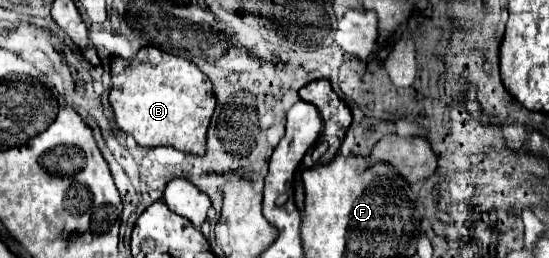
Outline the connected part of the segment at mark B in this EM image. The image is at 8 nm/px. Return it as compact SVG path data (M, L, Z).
M155 46L141 48L135 58L123 60L115 58L111 64L113 74L113 88L111 88L111 108L115 112L115 122L123 132L133 134L135 142L139 146L151 148L151 146L173 146L181 152L203 156L205 154L205 136L207 128L217 104L213 84L211 80L189 60L181 56L173 56L169 52L161 52Z

